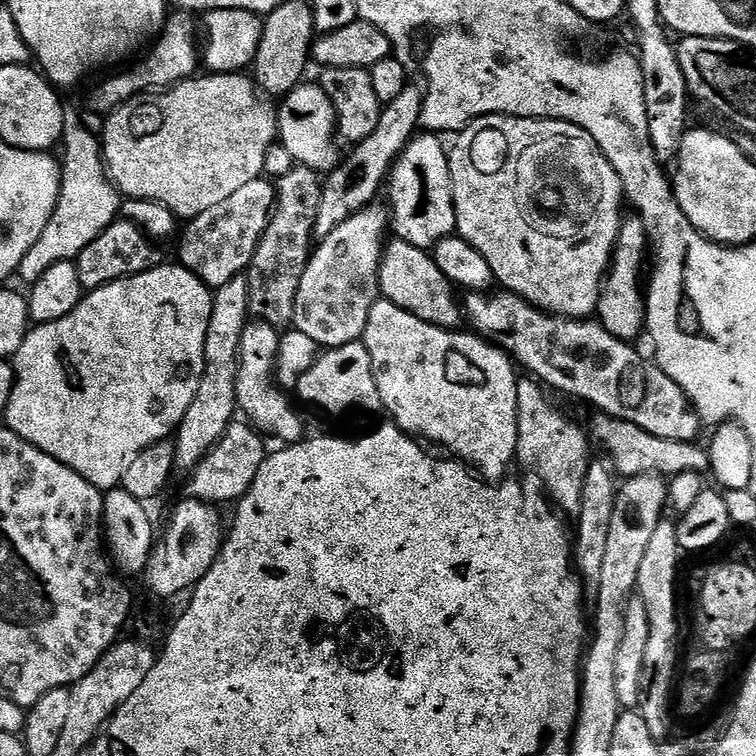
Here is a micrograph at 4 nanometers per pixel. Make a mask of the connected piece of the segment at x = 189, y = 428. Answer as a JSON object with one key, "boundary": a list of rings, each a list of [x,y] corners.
{"boundary":[[[247,275],[230,278],[226,286],[215,289],[204,351],[204,373],[198,394],[194,394],[194,402],[190,402],[190,410],[186,410],[180,427],[174,433],[176,468],[184,471],[184,474],[191,473],[192,469],[200,465],[200,460],[224,437],[224,431],[233,423],[235,416],[232,415],[237,415],[236,363],[240,360],[242,330],[250,323],[249,302]]]}

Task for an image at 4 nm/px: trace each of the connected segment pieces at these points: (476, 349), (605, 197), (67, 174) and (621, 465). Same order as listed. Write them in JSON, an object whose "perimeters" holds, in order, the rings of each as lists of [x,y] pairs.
{"perimeters":[[[[381,298],[370,310],[362,343],[366,350],[370,350],[374,382],[378,382],[378,394],[384,403],[384,412],[393,416],[389,417],[396,427],[429,445],[441,444],[448,451],[445,453],[471,466],[483,479],[500,482],[509,475],[508,467],[516,460],[518,372],[511,355],[503,348],[496,347],[471,331],[464,331],[422,322],[422,318],[414,318],[414,314]]],[[[479,116],[473,124],[469,124],[463,132],[455,137],[456,145],[451,145],[448,152],[448,165],[450,166],[450,182],[454,194],[454,210],[456,211],[456,232],[486,262],[490,262],[490,270],[497,281],[500,280],[505,289],[516,293],[524,300],[541,308],[543,312],[550,312],[554,316],[567,316],[569,318],[588,318],[596,311],[596,304],[600,300],[600,286],[608,274],[608,266],[612,263],[612,252],[616,249],[616,239],[620,233],[622,217],[625,215],[626,201],[622,178],[618,178],[618,170],[610,166],[606,154],[578,126],[565,120],[531,120],[521,116]]],[[[72,110],[64,114],[64,134],[62,149],[64,160],[60,164],[60,197],[56,203],[50,222],[46,222],[46,230],[42,230],[42,238],[30,246],[30,254],[22,258],[19,279],[24,279],[28,286],[38,282],[42,274],[55,263],[75,261],[77,254],[86,250],[102,230],[106,230],[121,215],[122,197],[116,191],[116,185],[108,179],[104,166],[102,140],[80,121],[80,116]]],[[[611,414],[593,415],[592,421],[587,421],[586,431],[590,437],[591,443],[601,448],[603,455],[611,460],[617,477],[629,478],[634,476],[645,476],[647,474],[659,474],[664,478],[673,478],[680,474],[686,474],[687,471],[707,473],[710,465],[708,463],[708,453],[703,447],[699,448],[699,443],[690,440],[671,440],[670,438],[658,438],[654,434],[646,434],[646,430],[642,430],[638,426],[634,426],[634,422],[622,420],[618,416]]]]}

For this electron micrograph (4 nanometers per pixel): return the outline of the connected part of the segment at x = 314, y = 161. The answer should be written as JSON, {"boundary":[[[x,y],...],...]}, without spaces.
{"boundary":[[[302,82],[296,89],[279,101],[276,113],[278,142],[290,150],[297,165],[312,168],[315,172],[327,174],[340,163],[342,152],[336,149],[336,111],[319,83]]]}

